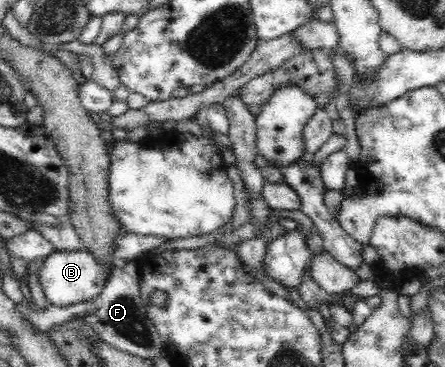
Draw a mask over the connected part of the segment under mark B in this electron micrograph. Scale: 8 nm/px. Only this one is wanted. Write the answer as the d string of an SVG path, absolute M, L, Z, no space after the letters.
M89 251L53 252L40 264L38 280L50 305L70 307L74 303L93 300L107 282L107 271Z

